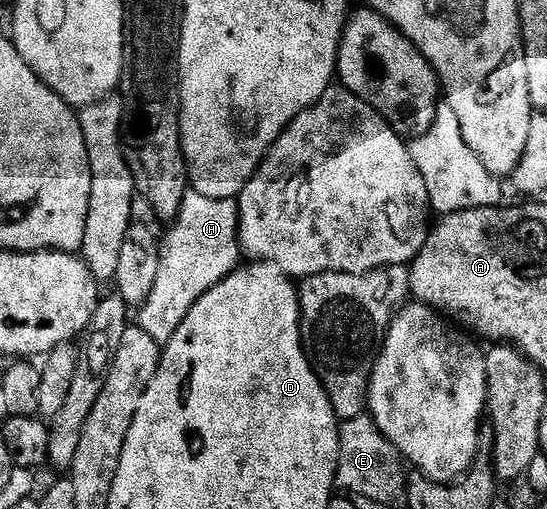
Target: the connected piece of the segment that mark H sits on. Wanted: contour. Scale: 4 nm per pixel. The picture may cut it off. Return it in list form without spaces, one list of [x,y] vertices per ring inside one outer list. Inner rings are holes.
[[[192,189],[186,191],[177,218],[168,224],[169,231],[160,240],[159,277],[151,297],[139,308],[139,326],[162,345],[175,337],[175,329],[183,325],[183,317],[215,285],[237,270],[243,259],[241,250],[241,214],[237,199],[203,197]]]

